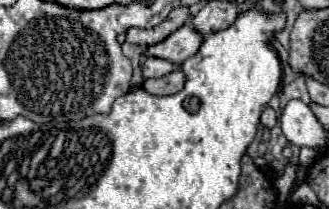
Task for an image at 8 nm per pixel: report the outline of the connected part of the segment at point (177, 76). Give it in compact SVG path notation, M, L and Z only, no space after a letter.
M176 68L174 72L170 72L164 78L146 80L144 90L148 90L150 94L156 94L156 96L166 96L166 94L180 92L184 88L184 82L186 82L186 74L182 72L182 68Z

